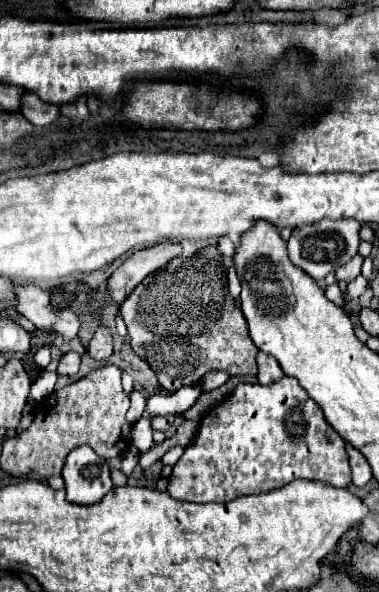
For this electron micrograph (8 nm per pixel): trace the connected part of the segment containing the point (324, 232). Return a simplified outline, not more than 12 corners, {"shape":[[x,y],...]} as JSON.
{"shape":[[352,219],[300,225],[290,261],[314,281],[350,261],[360,245]]}

